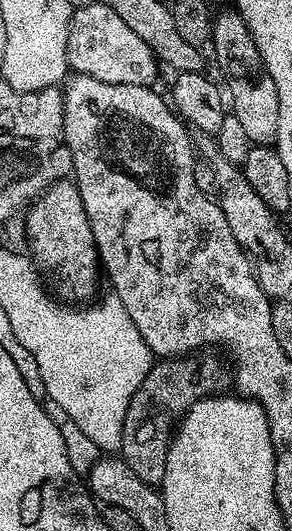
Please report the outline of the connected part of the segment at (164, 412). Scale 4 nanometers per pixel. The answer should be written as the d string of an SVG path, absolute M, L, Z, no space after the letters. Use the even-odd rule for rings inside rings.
M195 351L184 357L159 360L151 365L144 383L140 383L140 387L136 387L136 395L132 395L132 403L128 403L128 411L124 415L120 456L128 463L128 467L132 467L132 471L136 471L136 475L140 475L140 479L144 479L144 483L155 487L161 486L172 434L188 410L203 397L217 397L227 392L228 365L221 356L218 358L217 355L219 356L214 351Z

